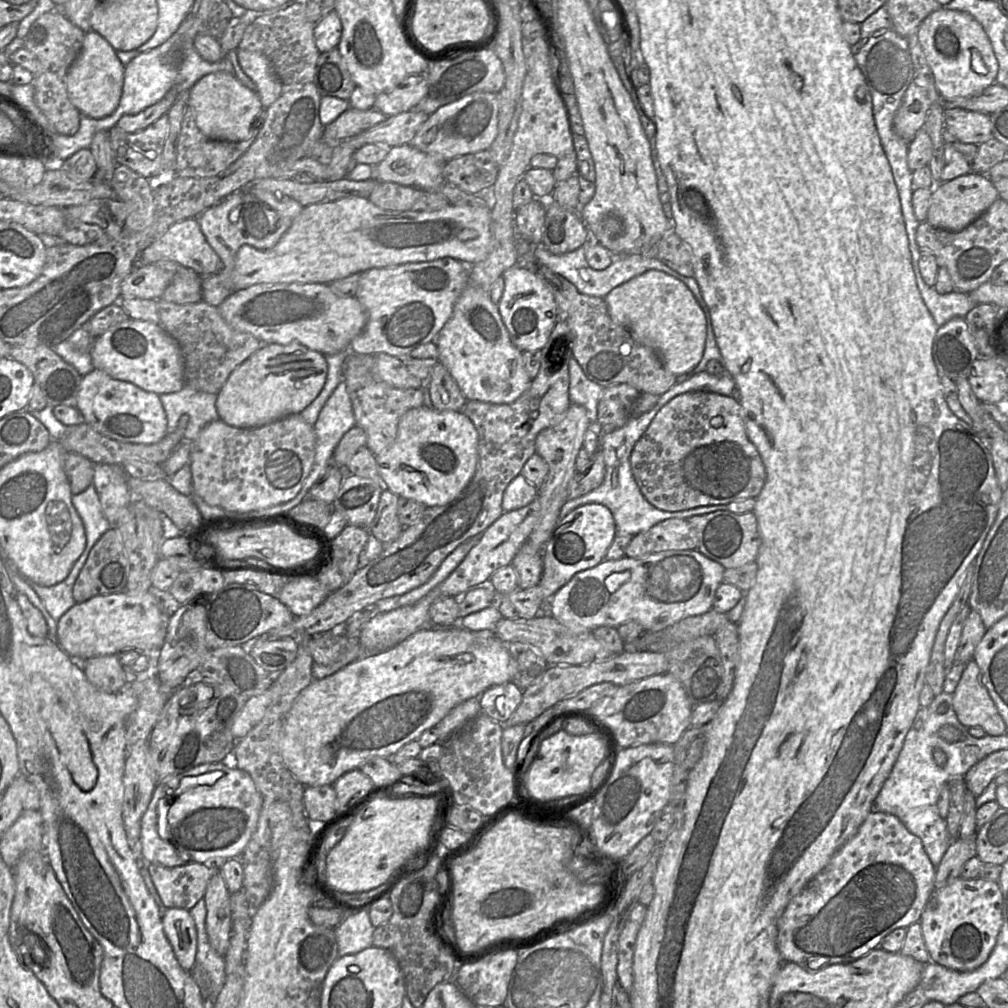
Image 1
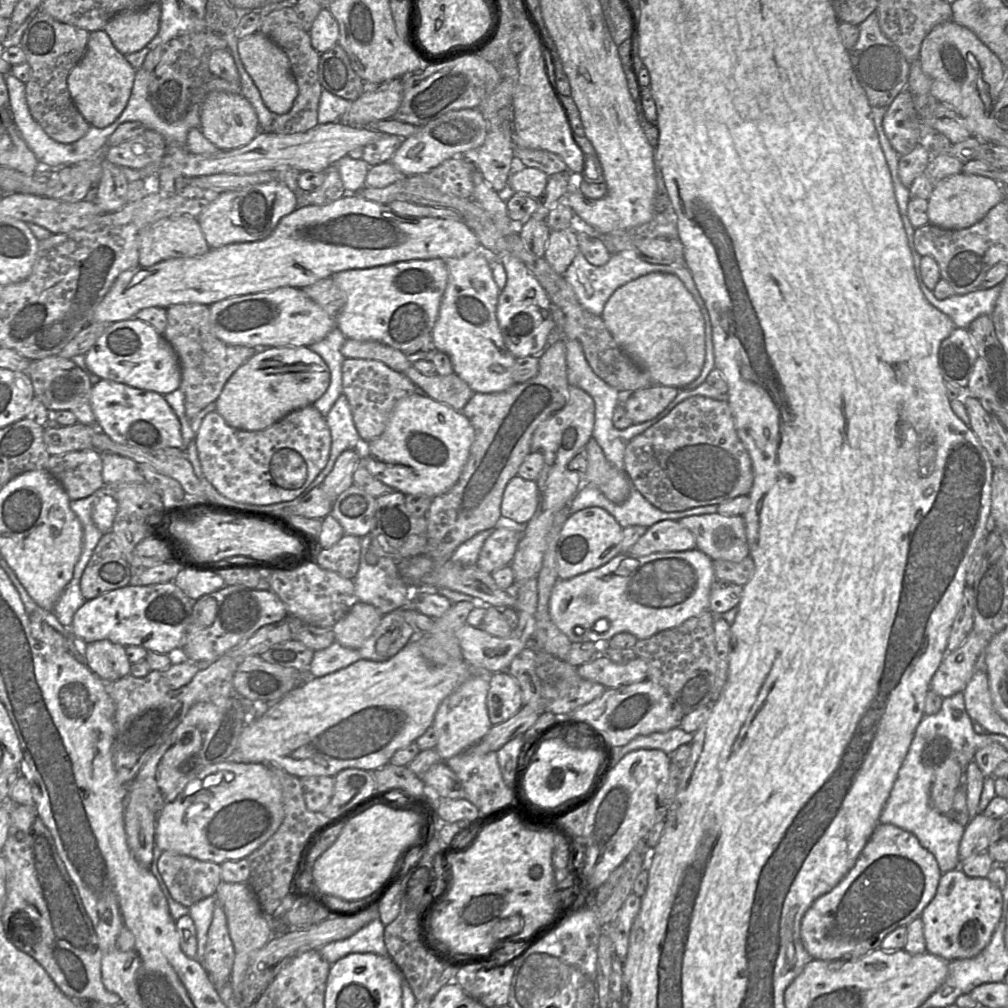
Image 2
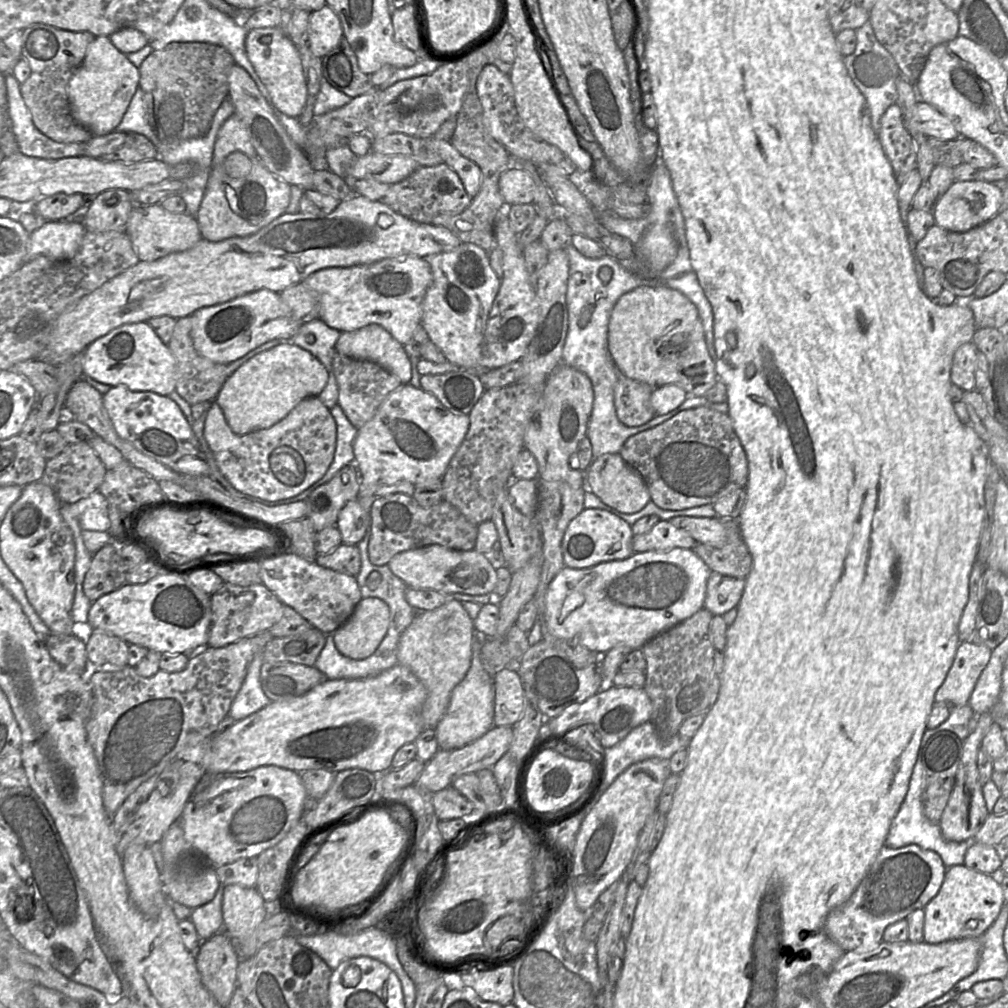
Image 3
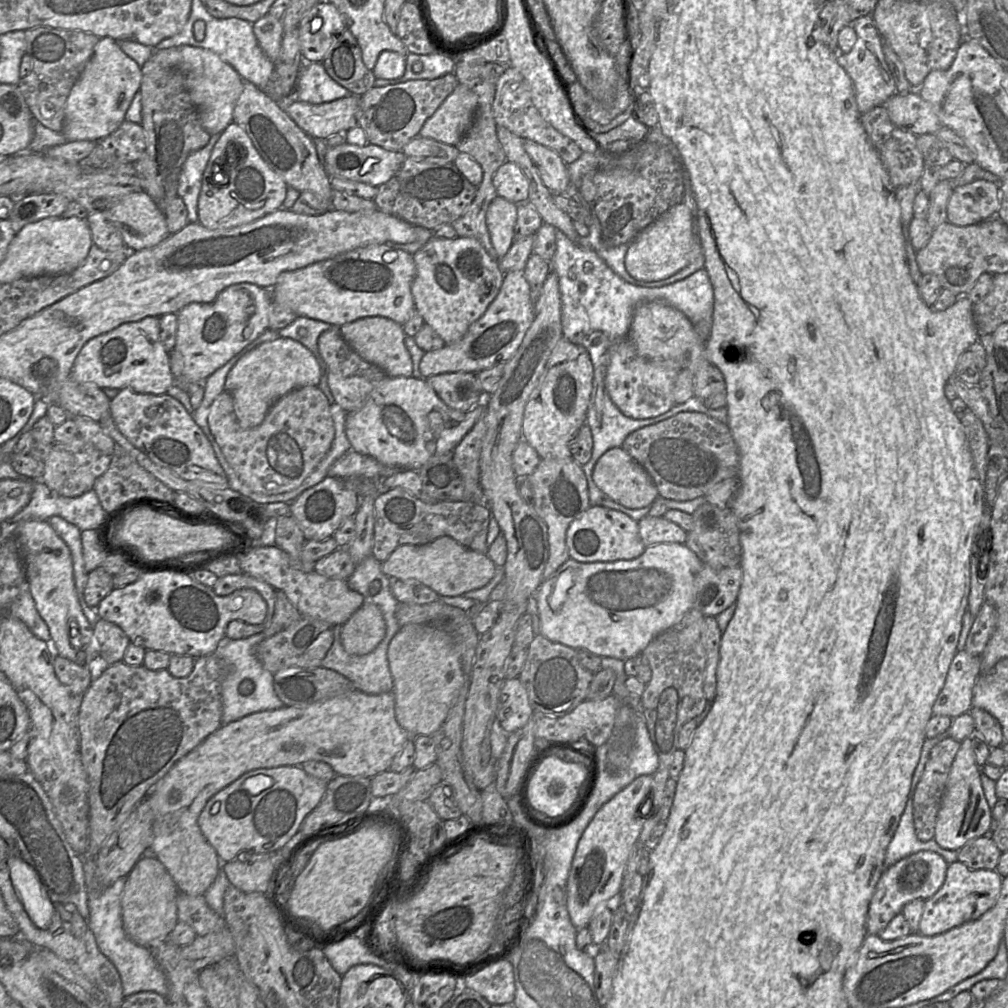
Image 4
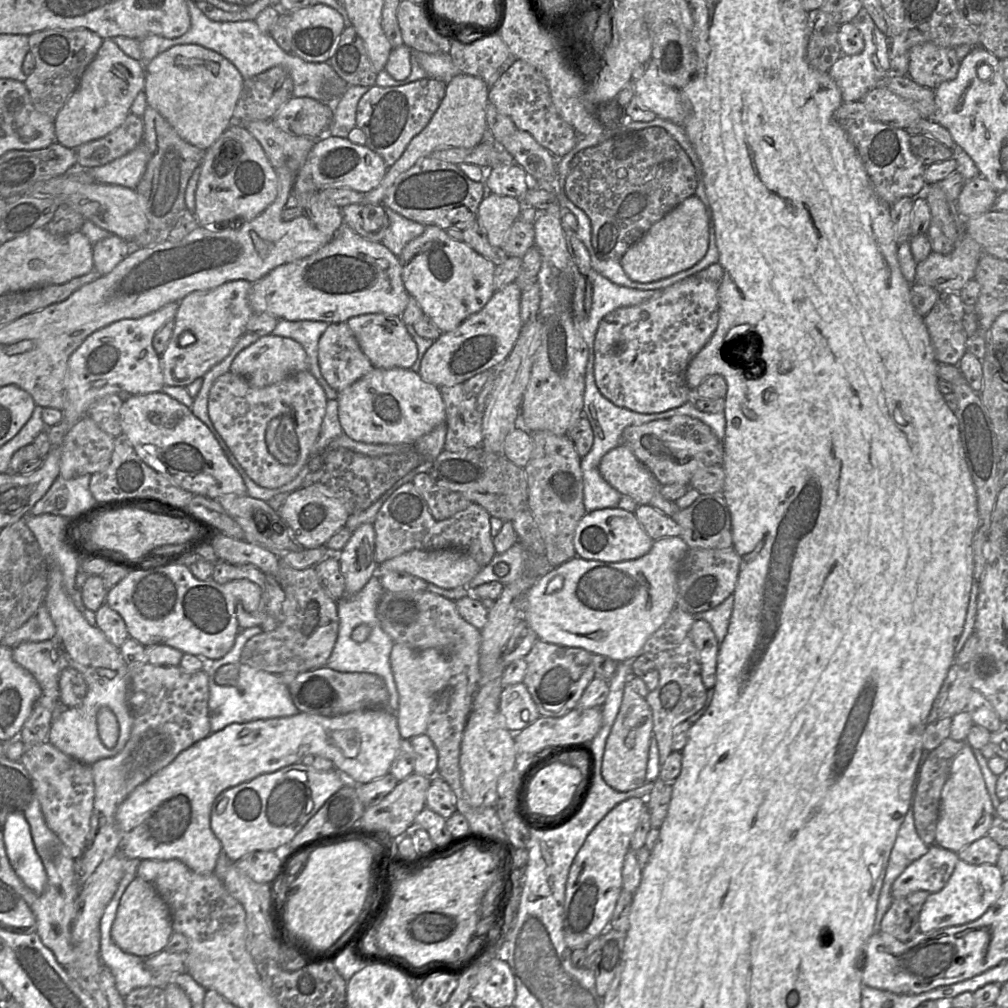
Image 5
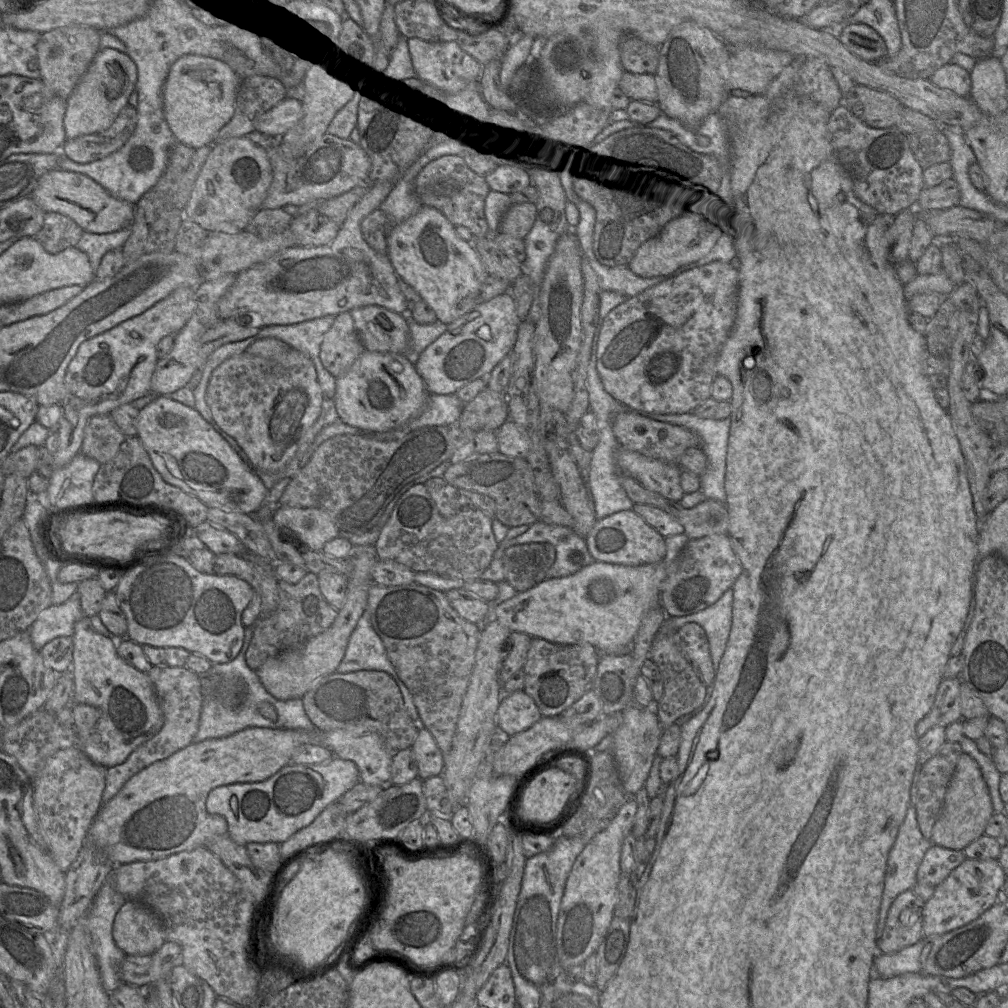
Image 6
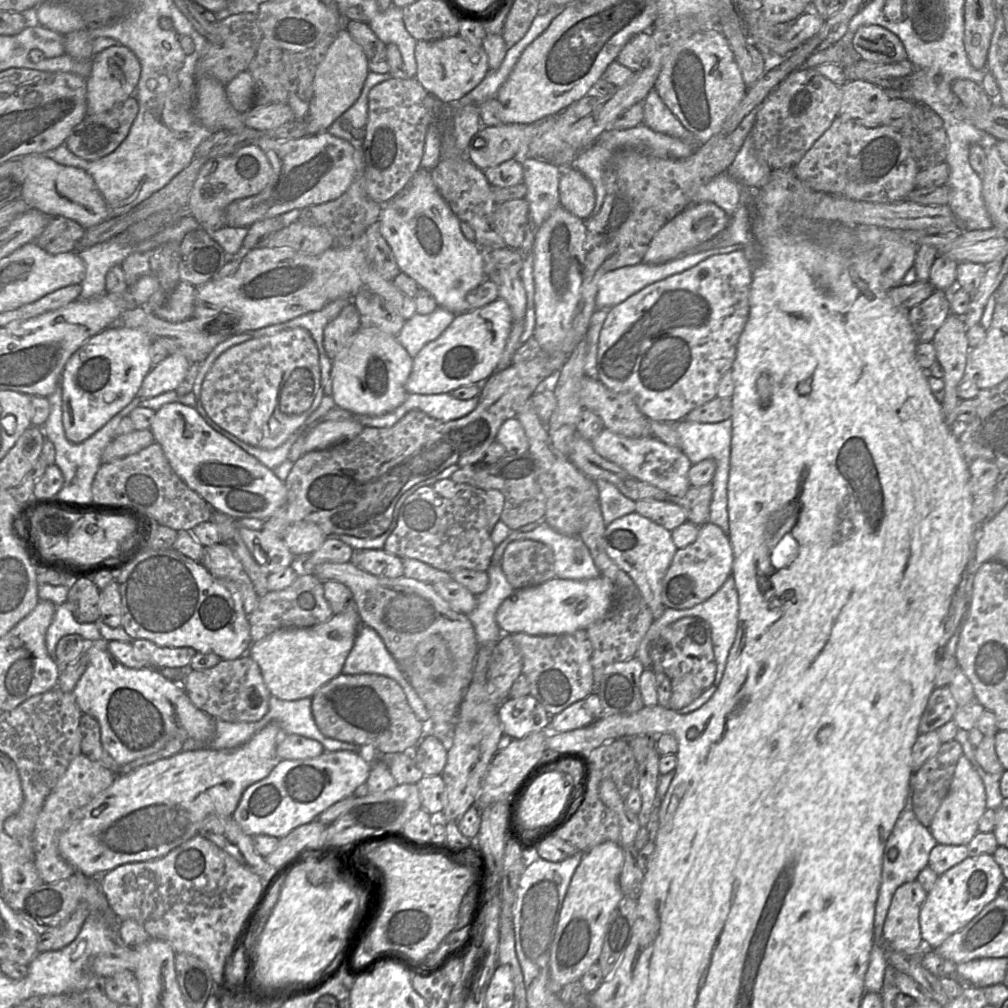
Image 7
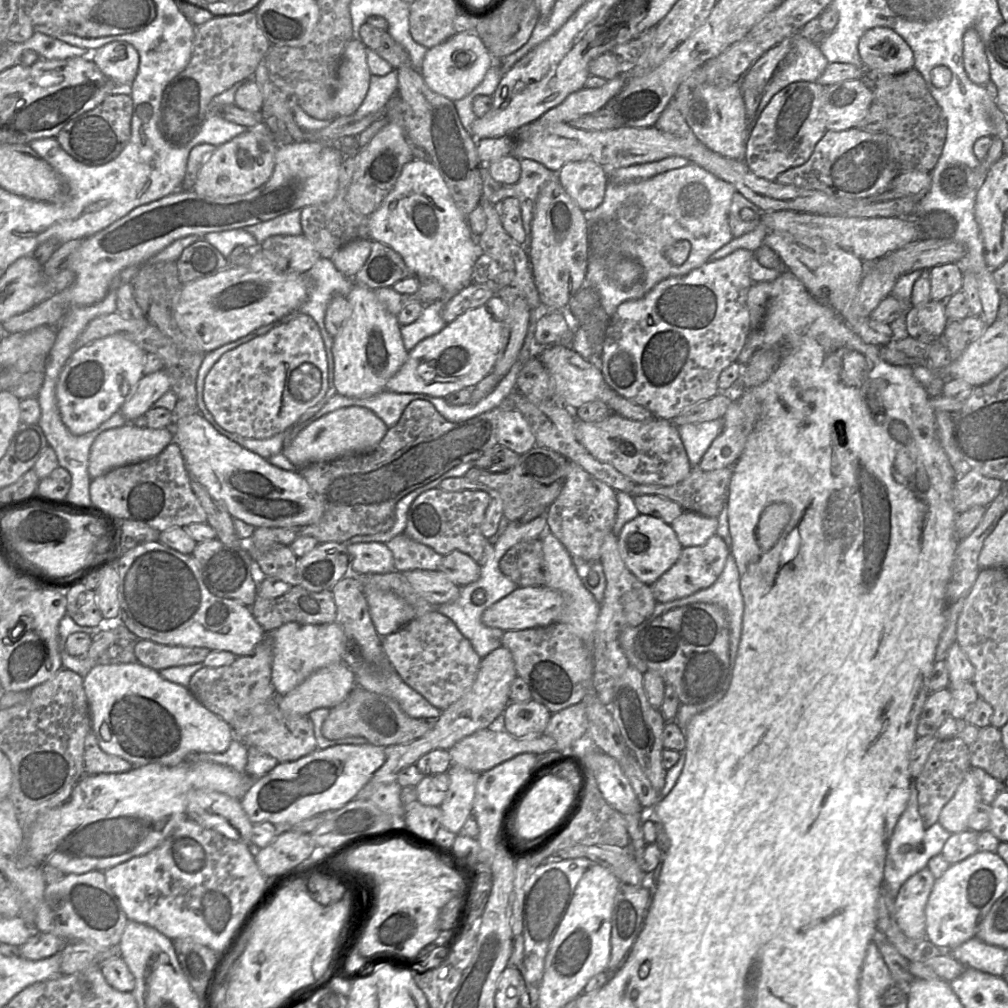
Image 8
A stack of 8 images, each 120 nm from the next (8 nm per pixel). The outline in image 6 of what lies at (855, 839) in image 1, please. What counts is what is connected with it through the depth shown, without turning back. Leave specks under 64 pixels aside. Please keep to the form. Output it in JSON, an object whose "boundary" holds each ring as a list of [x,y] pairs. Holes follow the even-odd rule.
{"boundary":[[[932,844],[918,868],[917,883],[936,887],[965,859],[963,850],[946,849]]]}

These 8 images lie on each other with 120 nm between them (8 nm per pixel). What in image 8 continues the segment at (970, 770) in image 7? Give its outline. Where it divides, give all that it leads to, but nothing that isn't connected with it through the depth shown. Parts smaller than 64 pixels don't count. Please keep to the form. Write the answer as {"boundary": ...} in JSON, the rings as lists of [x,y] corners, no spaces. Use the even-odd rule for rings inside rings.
{"boundary":[[[969,771],[951,800],[940,812],[938,823],[950,834],[968,829],[968,820],[981,802],[977,780]]]}

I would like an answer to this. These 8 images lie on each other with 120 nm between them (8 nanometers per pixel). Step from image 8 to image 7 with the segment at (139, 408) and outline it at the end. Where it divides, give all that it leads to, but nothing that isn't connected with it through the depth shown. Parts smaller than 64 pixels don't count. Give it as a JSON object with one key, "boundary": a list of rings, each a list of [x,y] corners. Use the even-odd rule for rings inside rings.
{"boundary":[[[180,353],[169,354],[145,376],[138,396],[145,399],[176,390],[184,380],[191,362]]]}

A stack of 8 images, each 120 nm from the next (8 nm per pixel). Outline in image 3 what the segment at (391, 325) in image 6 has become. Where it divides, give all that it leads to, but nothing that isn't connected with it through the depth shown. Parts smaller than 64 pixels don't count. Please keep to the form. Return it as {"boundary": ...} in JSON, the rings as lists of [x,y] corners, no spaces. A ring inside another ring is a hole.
{"boundary":[[[378,324],[341,332],[335,350],[353,359],[379,364],[396,376],[402,384],[409,383],[411,379],[411,362],[404,345]]]}

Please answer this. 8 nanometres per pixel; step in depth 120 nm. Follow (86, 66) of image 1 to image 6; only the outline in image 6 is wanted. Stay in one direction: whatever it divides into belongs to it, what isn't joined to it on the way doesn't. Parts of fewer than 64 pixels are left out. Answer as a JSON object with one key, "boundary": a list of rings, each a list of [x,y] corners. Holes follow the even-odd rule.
{"boundary":[[[112,48],[100,49],[78,85],[67,99],[64,115],[66,140],[108,129],[128,104],[138,79],[135,62]]]}

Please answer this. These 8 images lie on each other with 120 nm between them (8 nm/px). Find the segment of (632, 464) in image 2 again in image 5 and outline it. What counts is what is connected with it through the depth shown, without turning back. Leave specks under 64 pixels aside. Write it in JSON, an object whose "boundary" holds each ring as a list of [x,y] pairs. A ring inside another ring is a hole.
{"boundary":[[[686,415],[628,426],[622,432],[620,445],[627,447],[650,470],[660,485],[689,486],[698,469],[722,465],[724,457],[723,441],[716,437],[708,425]]]}

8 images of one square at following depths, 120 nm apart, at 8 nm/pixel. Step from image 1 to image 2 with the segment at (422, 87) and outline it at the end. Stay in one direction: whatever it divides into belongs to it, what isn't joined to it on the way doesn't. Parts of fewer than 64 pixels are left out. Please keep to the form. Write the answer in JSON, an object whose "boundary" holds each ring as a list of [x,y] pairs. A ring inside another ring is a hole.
{"boundary":[[[395,78],[380,84],[372,92],[363,92],[342,115],[340,122],[348,125],[367,125],[391,119],[398,110],[403,97],[403,78]]]}

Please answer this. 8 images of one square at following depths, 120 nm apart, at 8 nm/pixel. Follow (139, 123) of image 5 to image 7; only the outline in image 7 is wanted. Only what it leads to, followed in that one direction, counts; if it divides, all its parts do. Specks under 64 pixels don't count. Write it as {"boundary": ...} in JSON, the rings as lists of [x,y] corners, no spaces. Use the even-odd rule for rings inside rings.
{"boundary":[[[134,96],[116,105],[109,111],[96,115],[86,115],[66,139],[66,148],[79,158],[88,161],[101,159],[112,153],[127,137],[138,113],[138,103]]]}

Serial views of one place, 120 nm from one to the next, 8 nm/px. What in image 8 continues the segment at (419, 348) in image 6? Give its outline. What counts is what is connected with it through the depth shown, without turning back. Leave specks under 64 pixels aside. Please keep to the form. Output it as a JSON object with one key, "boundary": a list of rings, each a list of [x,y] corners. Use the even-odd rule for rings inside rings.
{"boundary":[[[438,300],[425,305],[419,318],[409,325],[400,326],[400,334],[405,349],[411,351],[422,340],[438,334],[447,323],[441,316],[447,300]]]}

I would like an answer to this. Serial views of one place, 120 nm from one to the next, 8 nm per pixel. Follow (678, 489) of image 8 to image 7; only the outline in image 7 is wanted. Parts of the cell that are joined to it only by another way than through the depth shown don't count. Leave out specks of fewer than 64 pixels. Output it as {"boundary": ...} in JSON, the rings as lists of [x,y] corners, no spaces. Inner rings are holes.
{"boundary":[[[711,483],[703,486],[690,485],[684,496],[669,501],[677,503],[684,509],[688,521],[702,526],[709,522],[712,494]]]}

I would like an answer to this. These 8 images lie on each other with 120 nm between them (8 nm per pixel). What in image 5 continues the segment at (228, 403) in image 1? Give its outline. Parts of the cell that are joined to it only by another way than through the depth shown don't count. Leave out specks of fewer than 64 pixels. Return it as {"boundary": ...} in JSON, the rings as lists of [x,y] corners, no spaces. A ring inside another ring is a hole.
{"boundary":[[[270,334],[242,350],[233,360],[230,371],[245,377],[253,386],[266,387],[294,373],[308,371],[308,359],[303,347],[295,340]]]}

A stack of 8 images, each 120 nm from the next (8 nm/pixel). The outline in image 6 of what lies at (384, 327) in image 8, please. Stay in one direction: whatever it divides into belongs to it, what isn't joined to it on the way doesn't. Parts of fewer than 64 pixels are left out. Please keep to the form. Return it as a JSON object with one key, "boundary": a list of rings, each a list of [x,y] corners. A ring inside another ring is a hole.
{"boundary":[[[364,350],[350,369],[336,379],[333,400],[339,419],[344,423],[364,430],[384,432],[418,416],[429,394],[415,364],[404,354]]]}

